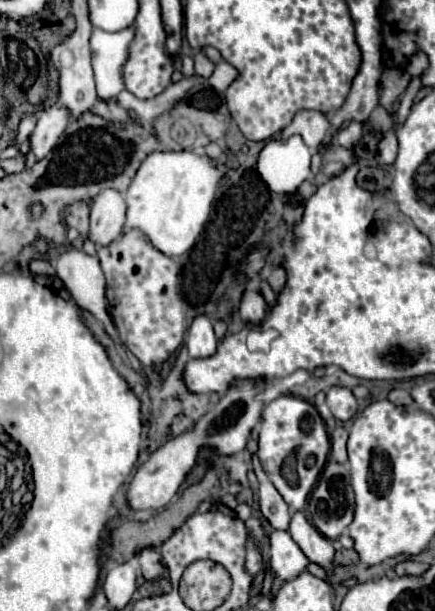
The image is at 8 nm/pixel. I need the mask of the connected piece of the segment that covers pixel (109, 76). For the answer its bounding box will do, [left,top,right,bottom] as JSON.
[92,27,134,99]

